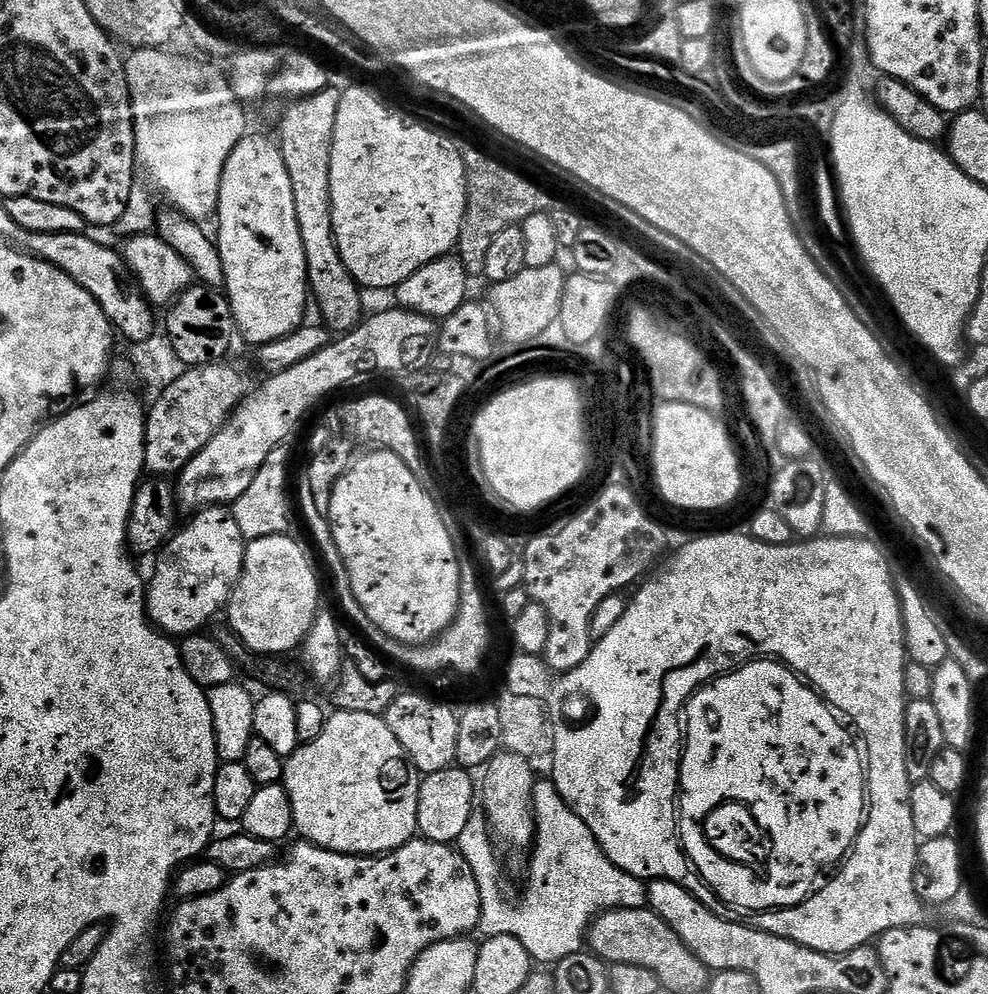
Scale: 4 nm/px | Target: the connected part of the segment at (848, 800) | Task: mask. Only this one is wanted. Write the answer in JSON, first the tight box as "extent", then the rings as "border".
{"extent":[672,652,872,916],"border":[[[752,652],[752,656],[744,656],[744,660],[736,660],[736,664],[728,664],[728,668],[720,668],[720,672],[712,672],[712,676],[704,676],[704,680],[696,680],[684,696],[680,696],[680,708],[676,708],[676,788],[672,788],[672,844],[676,844],[676,852],[680,852],[680,860],[684,860],[684,868],[700,880],[700,888],[708,888],[708,896],[712,900],[720,900],[724,908],[732,908],[732,912],[752,912],[752,916],[776,916],[776,912],[796,912],[796,908],[804,908],[804,904],[812,904],[824,888],[832,888],[840,876],[844,876],[844,868],[852,864],[852,856],[856,856],[856,848],[860,848],[860,840],[864,840],[864,832],[868,832],[868,820],[872,820],[872,748],[868,748],[868,736],[864,736],[864,728],[812,680],[812,676],[804,676],[796,664],[788,664],[784,656],[776,656],[776,652]]]}

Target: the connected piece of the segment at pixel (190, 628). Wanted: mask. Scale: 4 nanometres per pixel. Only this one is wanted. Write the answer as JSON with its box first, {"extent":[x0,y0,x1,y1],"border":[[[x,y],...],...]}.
{"extent":[146,507,246,638],"border":[[[231,507],[201,508],[159,553],[156,573],[146,584],[148,618],[165,636],[183,638],[203,633],[216,615],[227,609],[232,591],[244,573],[246,541]]]}

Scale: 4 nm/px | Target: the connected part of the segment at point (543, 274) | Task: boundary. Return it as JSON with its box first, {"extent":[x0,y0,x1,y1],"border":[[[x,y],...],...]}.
{"extent":[487,263,566,346],"border":[[[559,263],[537,268],[524,268],[522,274],[510,278],[507,282],[491,285],[487,303],[491,315],[500,323],[500,332],[512,343],[512,346],[528,346],[536,340],[548,327],[557,323],[562,298],[564,297],[564,281],[566,272],[560,269]]]}

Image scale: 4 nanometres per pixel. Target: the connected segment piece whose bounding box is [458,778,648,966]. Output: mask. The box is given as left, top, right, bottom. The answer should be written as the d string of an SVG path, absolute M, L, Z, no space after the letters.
M537 779L533 783L532 814L536 821L536 835L530 849L532 861L528 864L528 881L524 884L524 893L521 894L517 904L504 897L504 888L500 885L500 860L496 857L497 849L488 831L488 821L483 815L473 814L470 822L466 822L458 841L458 851L461 858L470 866L474 882L478 884L480 895L478 932L481 932L481 937L513 936L518 938L518 942L522 942L522 946L526 946L526 950L537 965L555 966L560 960L576 954L585 947L588 928L596 917L619 908L645 907L648 903L648 884L636 876L626 874L626 870L610 862L610 858L600 849L600 843L594 838L586 822L582 822L582 818L578 818L578 814L574 814L572 807L560 797L551 779Z

